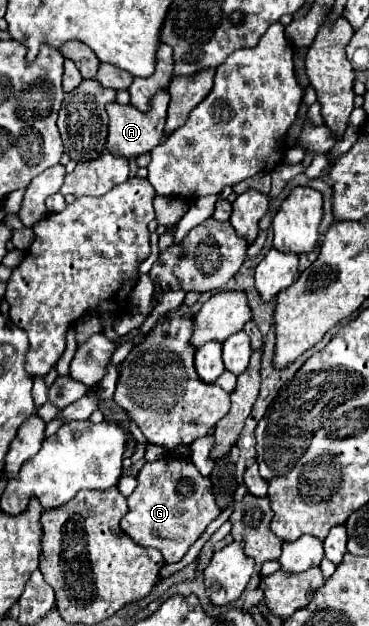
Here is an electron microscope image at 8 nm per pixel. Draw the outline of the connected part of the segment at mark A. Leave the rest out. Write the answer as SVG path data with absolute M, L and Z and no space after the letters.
M159 90L153 96L153 102L149 104L147 112L139 112L131 104L119 104L119 102L109 102L107 114L109 114L109 134L107 134L107 144L105 150L115 156L125 156L125 158L135 158L139 154L145 154L153 150L163 138L165 138L165 118L167 118L167 106L169 106L169 92Z

